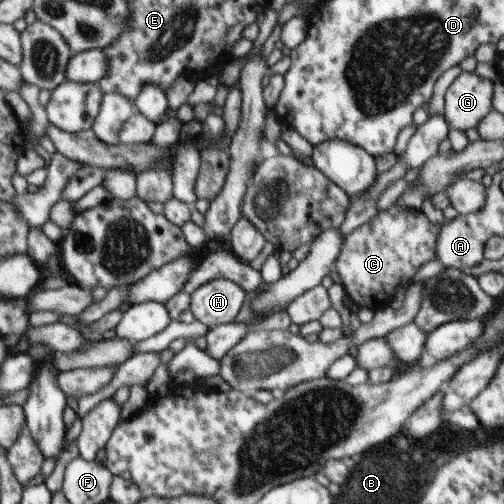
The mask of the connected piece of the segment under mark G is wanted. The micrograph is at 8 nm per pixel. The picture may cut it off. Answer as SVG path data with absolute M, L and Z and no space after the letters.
M462 71L445 94L443 116L451 129L459 131L477 128L478 123L492 110L493 82L472 72Z

